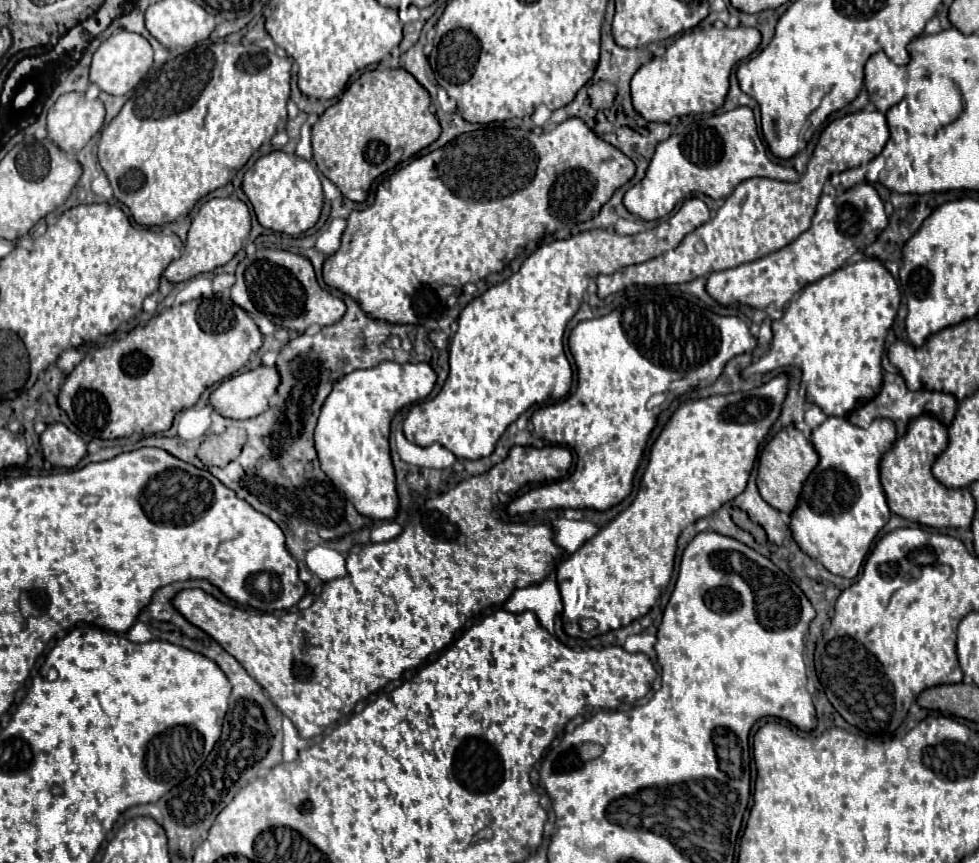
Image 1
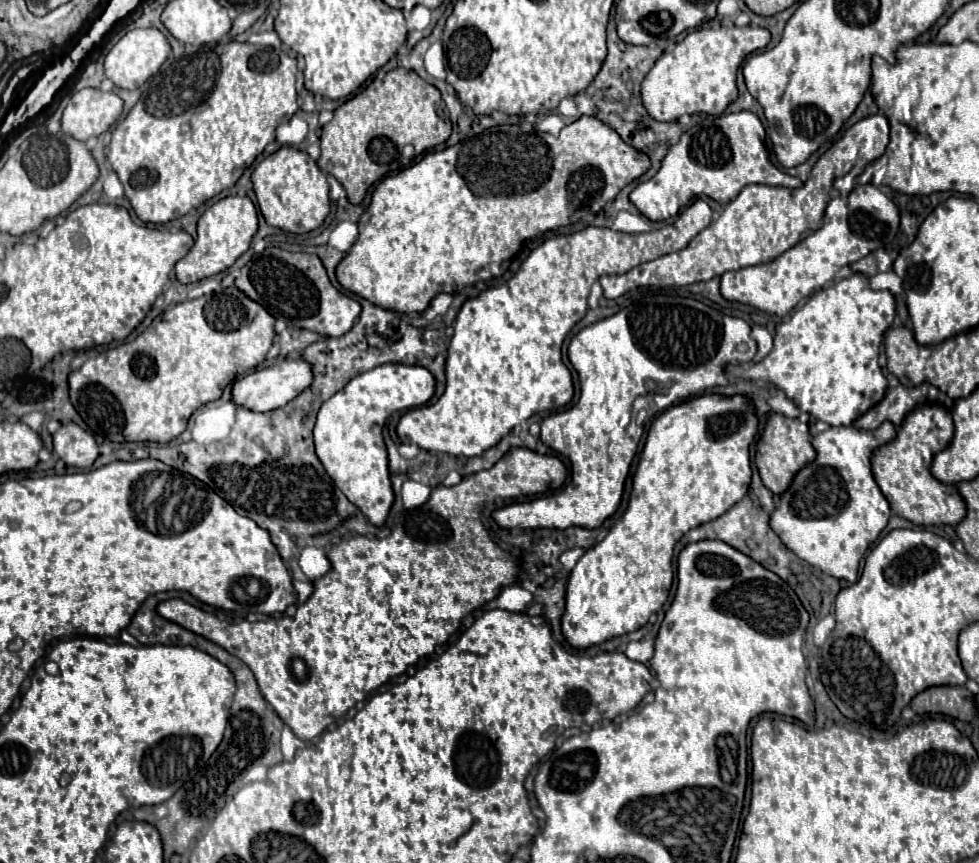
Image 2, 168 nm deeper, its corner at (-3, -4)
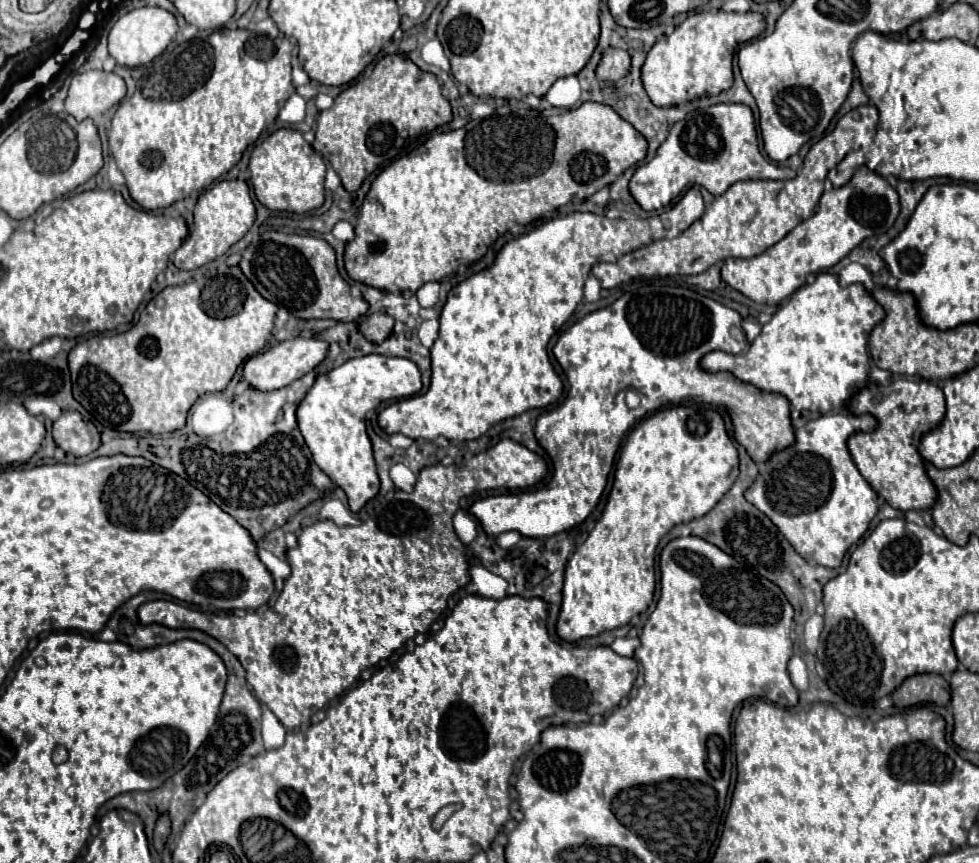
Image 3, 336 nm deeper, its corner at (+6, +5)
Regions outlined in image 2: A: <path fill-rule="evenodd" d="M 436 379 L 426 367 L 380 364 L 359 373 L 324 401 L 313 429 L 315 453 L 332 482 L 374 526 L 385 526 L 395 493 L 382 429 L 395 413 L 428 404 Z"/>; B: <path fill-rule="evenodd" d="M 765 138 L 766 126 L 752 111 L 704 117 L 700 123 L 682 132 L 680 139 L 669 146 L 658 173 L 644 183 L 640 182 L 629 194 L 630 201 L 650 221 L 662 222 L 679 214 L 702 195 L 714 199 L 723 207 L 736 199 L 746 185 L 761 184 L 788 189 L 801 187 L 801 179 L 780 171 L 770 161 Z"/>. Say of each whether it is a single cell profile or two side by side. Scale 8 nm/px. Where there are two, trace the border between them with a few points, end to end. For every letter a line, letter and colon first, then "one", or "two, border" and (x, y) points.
A: one
B: one

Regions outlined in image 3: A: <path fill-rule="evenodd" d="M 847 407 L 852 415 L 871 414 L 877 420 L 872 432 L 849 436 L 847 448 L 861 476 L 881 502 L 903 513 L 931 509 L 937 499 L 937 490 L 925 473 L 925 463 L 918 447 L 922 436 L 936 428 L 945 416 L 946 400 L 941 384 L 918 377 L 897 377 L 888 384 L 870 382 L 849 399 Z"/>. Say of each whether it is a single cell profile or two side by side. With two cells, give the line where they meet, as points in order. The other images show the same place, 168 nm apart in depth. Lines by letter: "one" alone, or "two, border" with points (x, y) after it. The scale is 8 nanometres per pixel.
A: one

